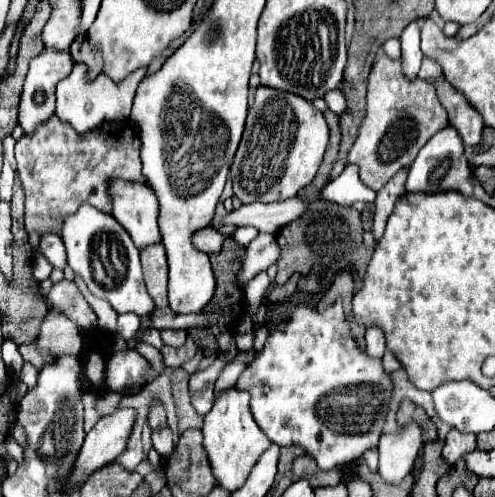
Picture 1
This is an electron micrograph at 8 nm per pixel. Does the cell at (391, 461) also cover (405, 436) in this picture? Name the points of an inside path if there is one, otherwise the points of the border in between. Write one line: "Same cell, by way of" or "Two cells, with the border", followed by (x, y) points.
Same cell, by way of (399, 449)

